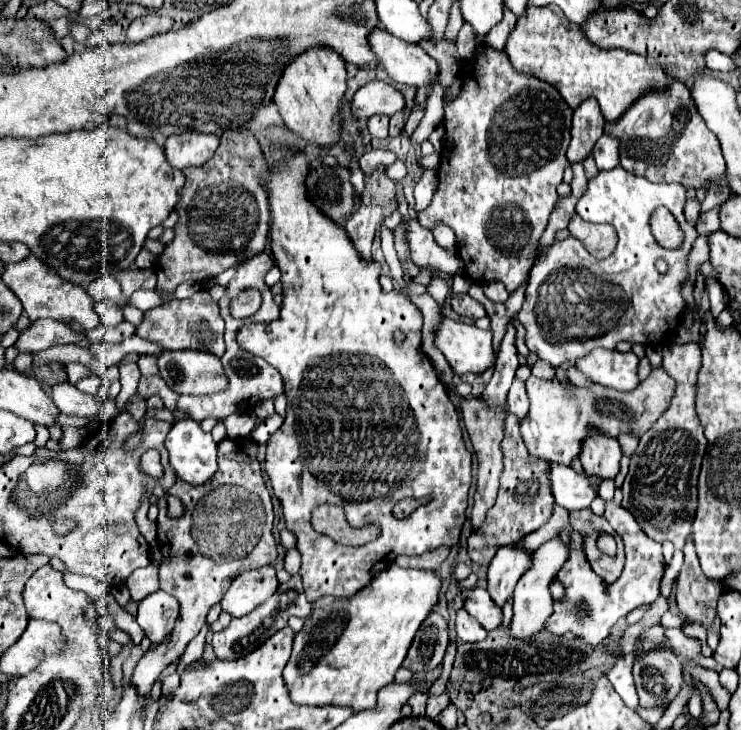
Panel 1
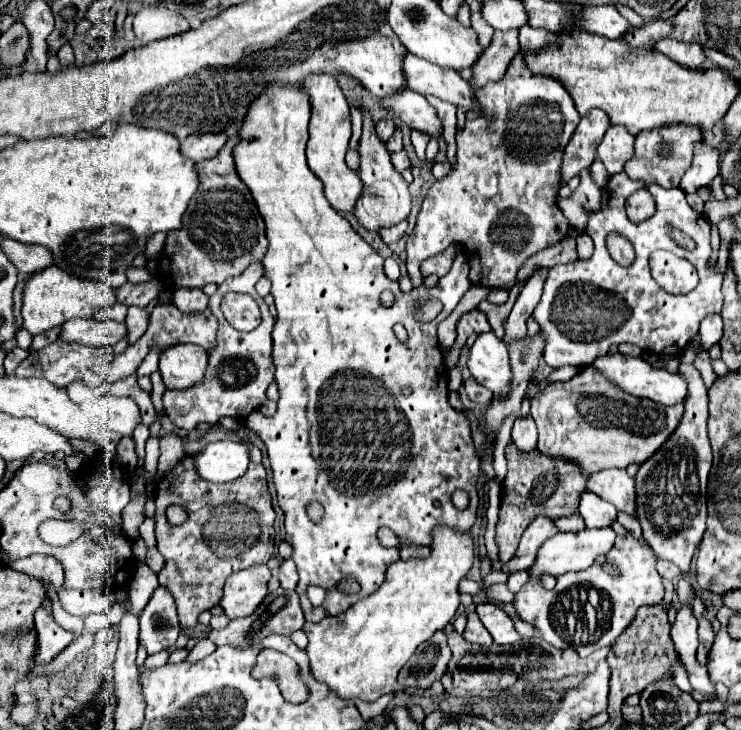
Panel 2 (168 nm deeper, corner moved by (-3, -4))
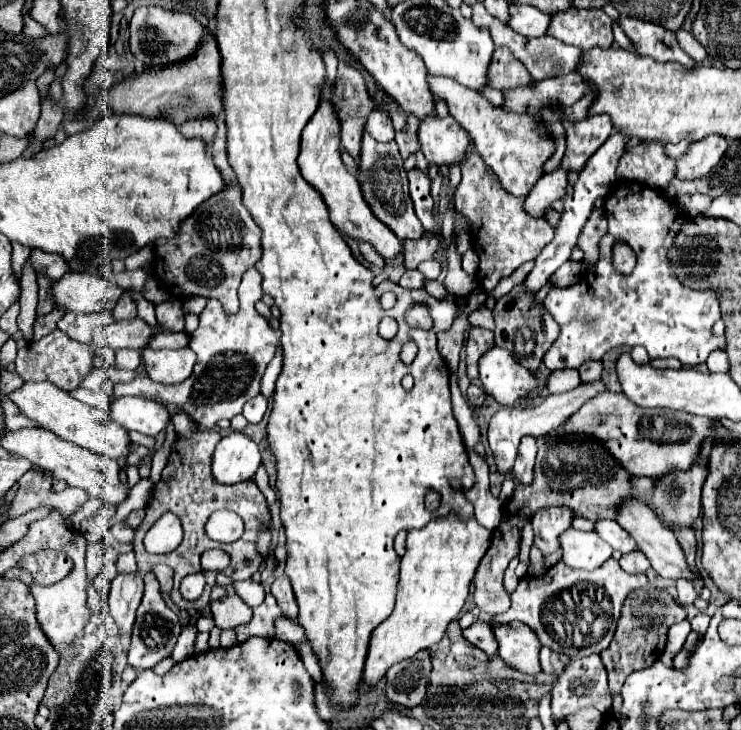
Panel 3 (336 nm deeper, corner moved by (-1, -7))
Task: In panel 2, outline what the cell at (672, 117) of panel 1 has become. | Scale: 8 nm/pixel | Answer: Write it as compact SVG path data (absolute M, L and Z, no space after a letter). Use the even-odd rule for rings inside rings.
M672 124L668 128L654 128L648 132L640 132L636 136L636 154L624 166L624 172L632 180L640 180L644 184L660 184L662 188L680 186L682 176L690 168L694 160L694 146L702 142L702 130L686 124Z

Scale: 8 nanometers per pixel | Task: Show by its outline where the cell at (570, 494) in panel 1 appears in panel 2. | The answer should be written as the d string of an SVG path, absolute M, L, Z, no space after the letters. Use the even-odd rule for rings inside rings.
M582 492L578 500L578 514L584 518L588 528L602 528L612 526L612 520L616 518L616 508L612 508L612 504L600 500L600 496L592 492Z

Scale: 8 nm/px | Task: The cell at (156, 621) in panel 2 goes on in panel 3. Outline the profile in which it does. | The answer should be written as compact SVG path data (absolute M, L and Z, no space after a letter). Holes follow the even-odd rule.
M146 573L144 583L146 583L146 591L144 591L142 603L138 607L138 613L136 613L132 643L130 643L130 651L128 651L128 665L132 665L136 669L136 673L140 673L144 669L152 669L156 663L166 659L172 653L176 639L182 631L178 615L164 603L164 599L160 595L160 585L156 581L156 575Z

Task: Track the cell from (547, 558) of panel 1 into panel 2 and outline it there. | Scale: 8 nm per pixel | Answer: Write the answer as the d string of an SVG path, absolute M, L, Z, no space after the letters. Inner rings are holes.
M586 528L582 532L558 532L556 536L552 536L550 540L546 540L540 548L540 552L536 554L536 564L532 564L532 568L528 570L530 578L536 578L536 580L542 580L542 576L560 576L560 574L566 574L566 572L572 572L572 570L586 570L588 566L594 564L596 556L600 554L606 554L612 544L614 544L614 538L616 538L616 532L612 528Z

